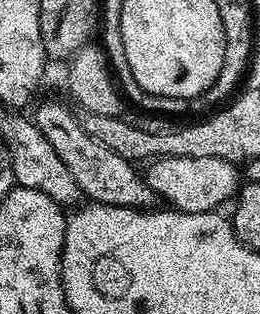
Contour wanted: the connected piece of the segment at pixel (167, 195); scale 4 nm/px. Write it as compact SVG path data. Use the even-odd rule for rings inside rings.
M162 156L151 161L151 163L147 165L147 168L148 172L146 171L146 179L148 185L150 186L150 190L155 192L161 201L165 200L165 202L168 203L165 205L171 206L173 209L175 209L175 211L178 212L211 212L213 210L219 209L221 207L219 204L224 204L227 202L227 200L229 203L229 201L235 197L242 184L242 176L240 180L239 174L236 173L237 165L231 160L223 160L222 158L178 158L177 156Z

